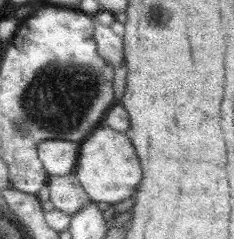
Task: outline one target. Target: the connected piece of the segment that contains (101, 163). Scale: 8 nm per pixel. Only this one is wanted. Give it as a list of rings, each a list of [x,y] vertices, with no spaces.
[[[102,124],[80,142],[73,173],[90,201],[108,204],[119,203],[133,195],[142,178],[140,159],[128,136]]]

